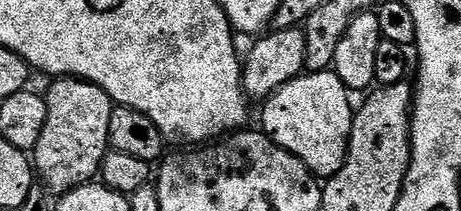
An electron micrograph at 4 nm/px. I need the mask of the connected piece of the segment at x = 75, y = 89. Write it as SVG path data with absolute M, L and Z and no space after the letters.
M58 77L52 84L49 93L44 94L47 103L47 123L43 123L43 135L39 135L39 143L31 150L31 160L40 184L50 194L64 195L80 185L90 184L100 174L105 154L111 149L109 128L111 111L115 106L107 91L95 87L89 81L81 81L78 77Z

